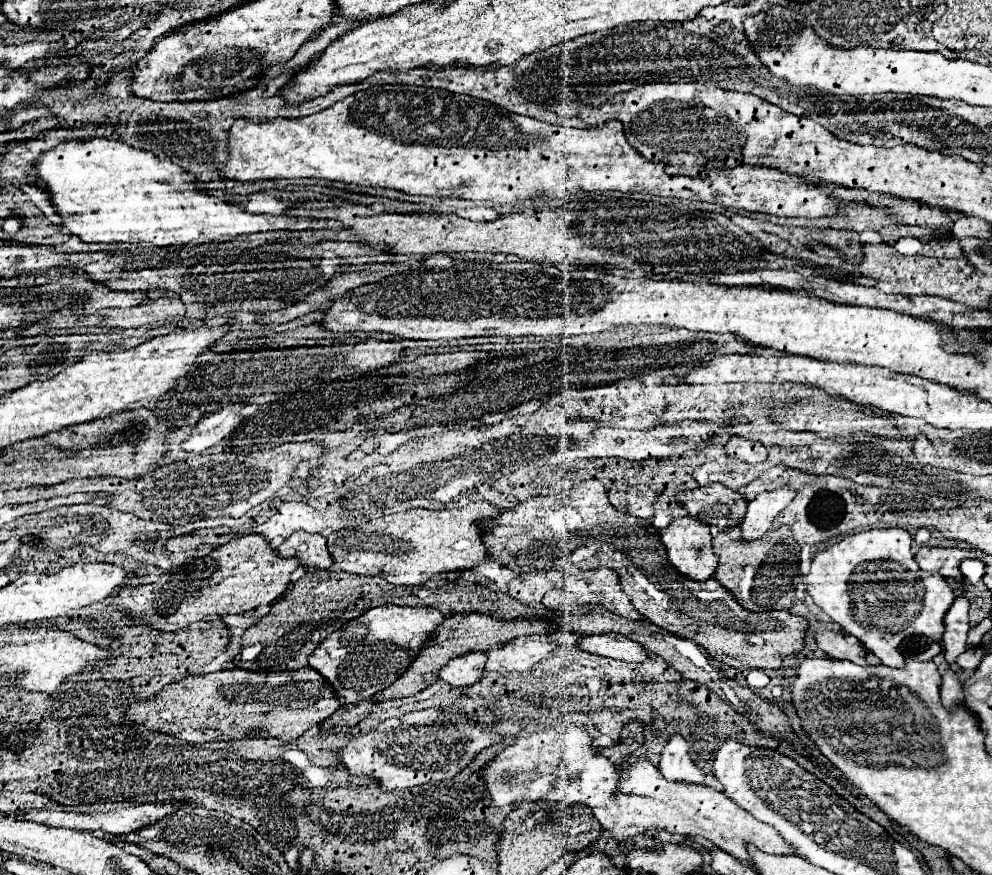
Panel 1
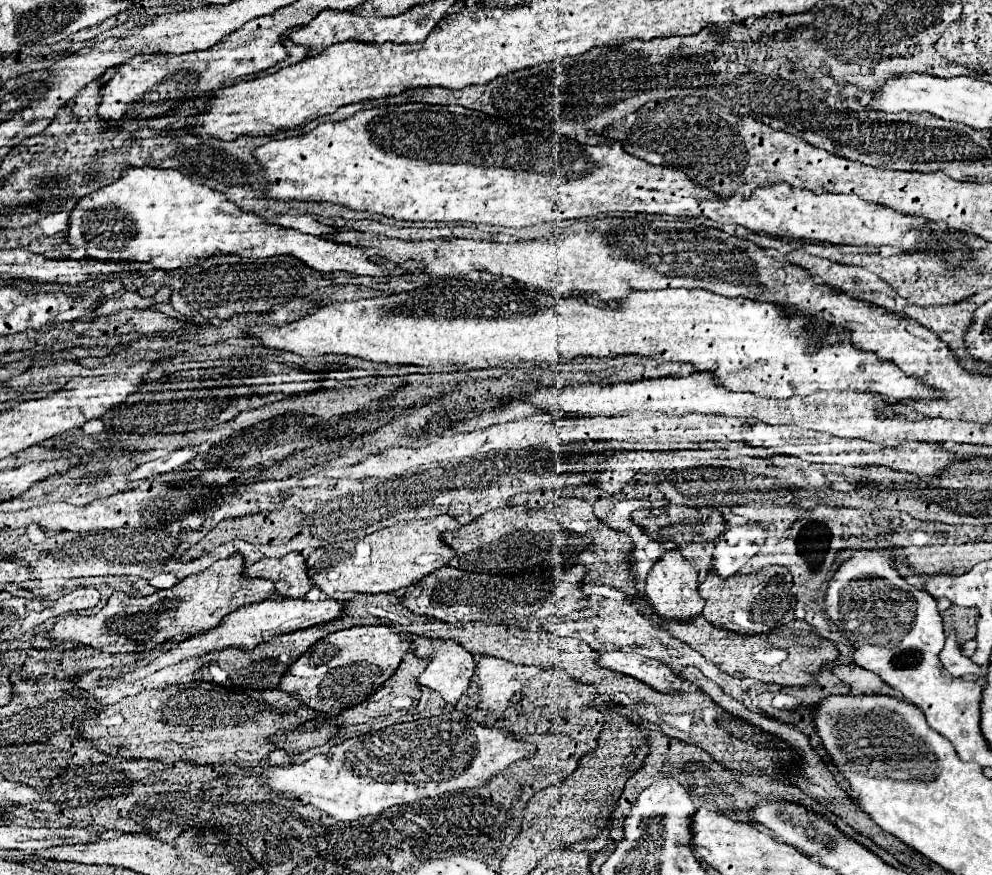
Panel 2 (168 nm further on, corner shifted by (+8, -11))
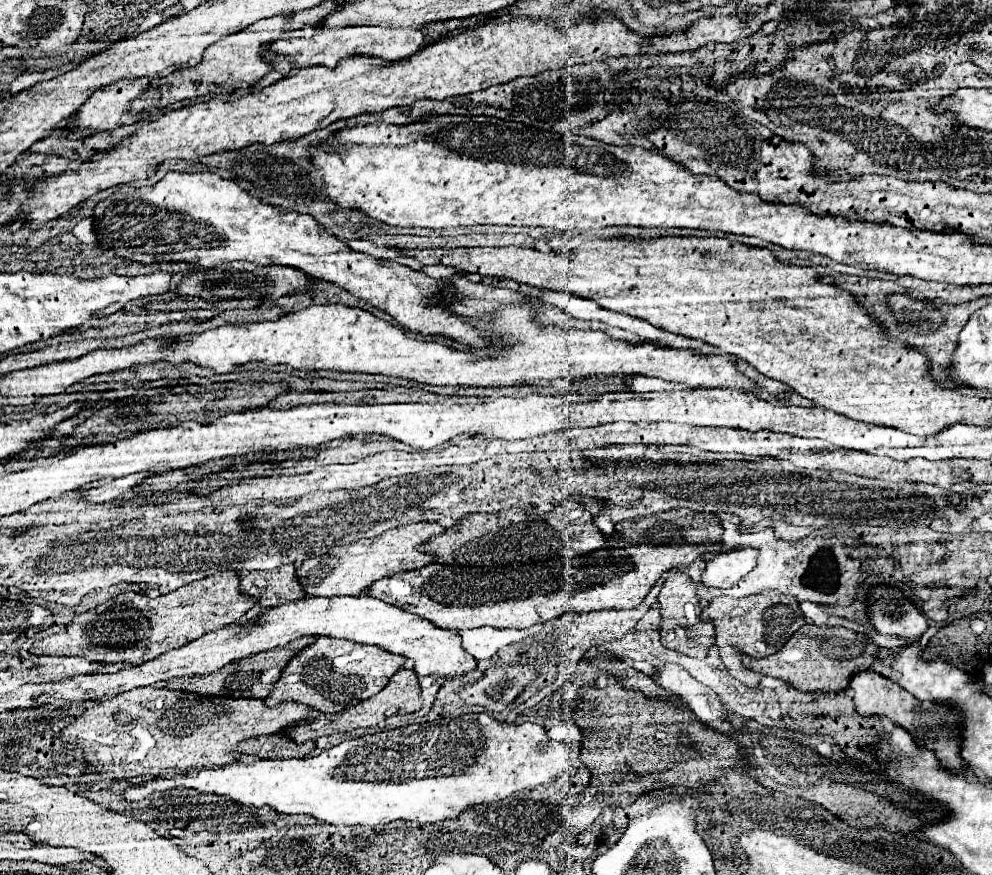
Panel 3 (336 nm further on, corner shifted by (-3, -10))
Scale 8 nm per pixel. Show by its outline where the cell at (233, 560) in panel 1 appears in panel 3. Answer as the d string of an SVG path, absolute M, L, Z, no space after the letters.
M223 570L209 578L189 582L159 598L147 598L145 594L135 592L119 594L113 600L75 616L61 632L33 642L29 646L29 654L79 656L89 662L117 664L125 668L139 666L159 654L181 648L207 632L239 622L239 618L255 604L255 598L239 594L239 576L233 570Z

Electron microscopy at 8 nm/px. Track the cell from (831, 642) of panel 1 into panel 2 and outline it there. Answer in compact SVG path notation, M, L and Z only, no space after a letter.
M850 663L850 665L834 665L832 667L832 673L848 683L852 687L854 693L866 693L866 695L872 695L872 693L880 693L880 687L882 687L882 679L862 667L858 667L856 663Z

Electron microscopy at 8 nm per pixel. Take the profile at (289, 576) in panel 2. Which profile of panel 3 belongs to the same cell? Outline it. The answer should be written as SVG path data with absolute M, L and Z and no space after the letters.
M293 564L275 568L275 570L247 572L241 576L239 590L245 596L257 598L263 608L275 608L305 596L303 588L297 582Z

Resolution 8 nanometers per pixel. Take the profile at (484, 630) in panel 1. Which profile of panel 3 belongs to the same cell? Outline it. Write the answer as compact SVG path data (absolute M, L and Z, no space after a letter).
M397 670L397 674L393 674L393 678L387 682L387 686L371 696L369 700L363 700L359 702L357 706L351 706L343 712L337 712L337 714L343 714L341 716L341 726L345 724L351 724L355 728L365 728L365 726L377 726L377 722L393 716L393 714L411 714L415 710L421 708L421 688L417 684L417 674L413 670Z

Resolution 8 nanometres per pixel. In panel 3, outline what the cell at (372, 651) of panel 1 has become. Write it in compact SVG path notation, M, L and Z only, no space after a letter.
M321 636L317 642L309 644L289 660L279 680L275 682L273 692L263 702L269 708L281 702L299 702L325 714L341 712L381 692L389 678L403 666L403 662L403 656L381 650L379 646Z

